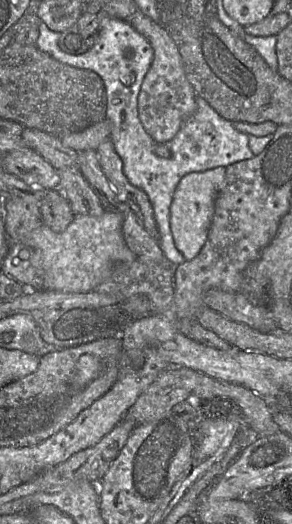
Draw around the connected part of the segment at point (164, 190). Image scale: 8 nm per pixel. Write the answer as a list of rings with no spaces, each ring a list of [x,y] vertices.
[[[107,16],[100,24],[93,47],[83,54],[75,55],[60,50],[58,40],[61,33],[50,30],[42,21],[38,29],[35,46],[39,50],[62,63],[92,70],[103,79],[107,96],[106,119],[112,129],[110,138],[123,161],[124,174],[149,197],[159,231],[158,243],[164,256],[174,265],[181,264],[185,258],[176,248],[170,229],[170,206],[178,183],[188,173],[227,167],[254,157],[248,146],[248,134],[238,130],[233,121],[222,117],[204,98],[197,95],[195,112],[184,120],[176,136],[164,143],[171,151],[171,156],[161,157],[155,153],[158,143],[145,130],[138,111],[140,88],[154,57],[149,41],[127,22]]]

